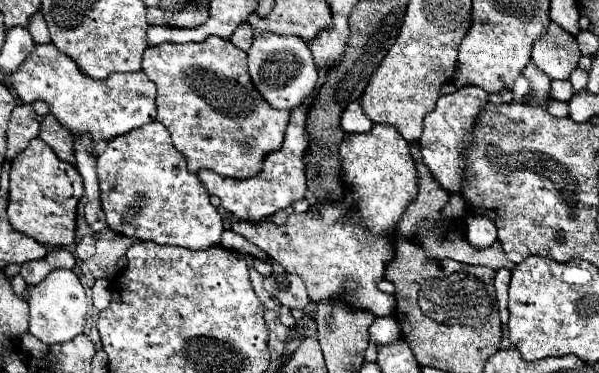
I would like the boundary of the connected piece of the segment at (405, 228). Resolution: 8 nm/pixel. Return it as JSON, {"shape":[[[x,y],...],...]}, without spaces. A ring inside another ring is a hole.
{"shape":[[[413,143],[413,159],[417,163],[417,171],[419,171],[419,195],[411,201],[409,209],[405,211],[403,219],[397,223],[395,231],[407,239],[415,239],[431,259],[455,259],[459,263],[467,263],[467,265],[485,265],[485,267],[491,267],[493,271],[499,271],[499,269],[513,269],[515,265],[505,257],[503,249],[501,249],[501,243],[493,243],[491,247],[487,249],[473,249],[465,237],[459,233],[459,227],[455,225],[457,221],[447,221],[443,219],[443,215],[439,213],[441,207],[447,203],[449,199],[449,193],[433,179],[433,175],[429,173],[429,169],[423,165],[421,161],[421,153],[419,153],[419,145]]]}

